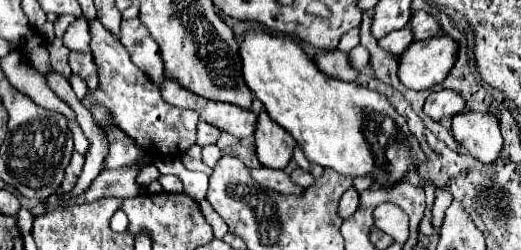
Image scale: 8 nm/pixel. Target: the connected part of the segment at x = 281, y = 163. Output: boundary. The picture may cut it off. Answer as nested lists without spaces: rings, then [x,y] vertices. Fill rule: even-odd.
[[[261,110],[255,126],[255,150],[259,162],[267,168],[285,168],[295,146],[297,144],[289,132],[279,128],[279,124],[275,124],[267,112]]]

